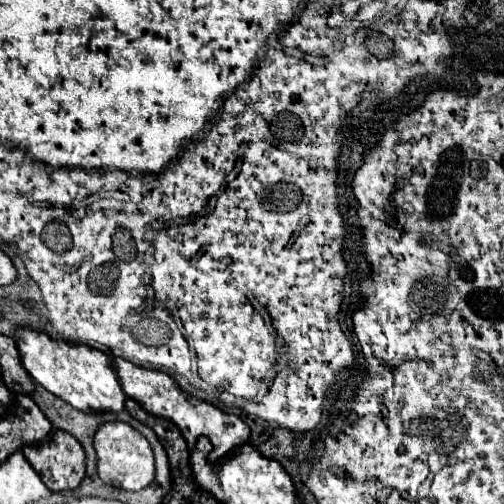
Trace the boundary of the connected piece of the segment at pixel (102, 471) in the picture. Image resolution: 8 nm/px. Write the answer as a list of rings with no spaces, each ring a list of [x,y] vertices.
[[[105,423],[95,435],[97,449],[97,471],[99,477],[123,491],[141,491],[155,479],[155,457],[149,441],[127,423]]]

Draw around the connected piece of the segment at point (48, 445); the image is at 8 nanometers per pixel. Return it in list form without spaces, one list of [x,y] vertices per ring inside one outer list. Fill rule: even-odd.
[[[53,431],[51,439],[37,445],[37,447],[25,447],[23,449],[25,459],[31,463],[31,467],[41,475],[43,483],[51,489],[51,491],[73,491],[81,485],[81,481],[85,479],[85,451],[79,445],[79,441],[75,441],[73,435],[65,433],[65,431]],[[43,471],[49,471],[51,477],[45,477]]]

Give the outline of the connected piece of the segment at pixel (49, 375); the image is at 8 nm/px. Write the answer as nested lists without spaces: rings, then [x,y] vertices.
[[[21,333],[21,341],[17,341],[17,349],[21,355],[21,363],[27,369],[27,373],[35,379],[35,383],[39,383],[41,387],[45,387],[49,393],[53,393],[55,397],[61,397],[63,401],[67,401],[71,407],[83,411],[83,413],[91,413],[91,411],[117,411],[125,407],[125,393],[119,385],[117,373],[113,369],[113,359],[97,349],[91,349],[87,345],[67,345],[63,341],[51,341],[45,333]]]

